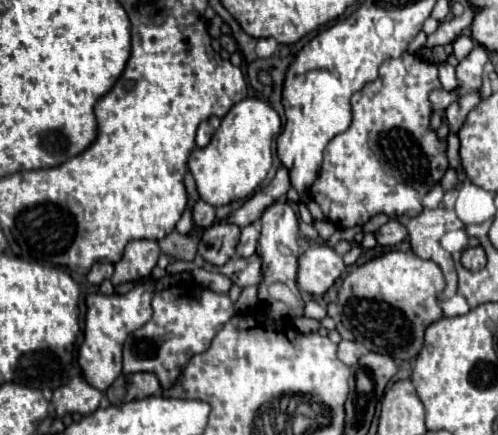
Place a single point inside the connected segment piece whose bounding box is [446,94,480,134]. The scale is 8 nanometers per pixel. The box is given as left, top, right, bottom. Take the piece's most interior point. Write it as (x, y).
(456, 113)

